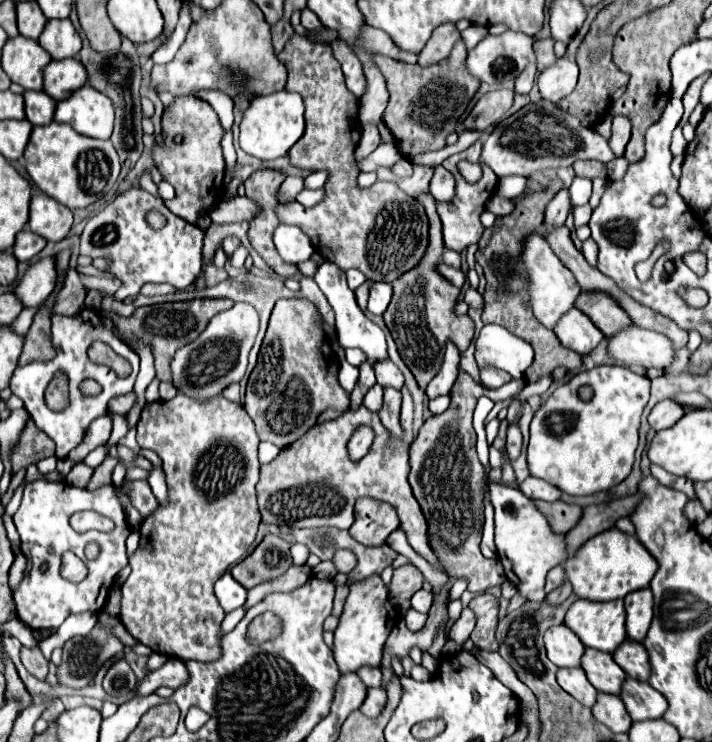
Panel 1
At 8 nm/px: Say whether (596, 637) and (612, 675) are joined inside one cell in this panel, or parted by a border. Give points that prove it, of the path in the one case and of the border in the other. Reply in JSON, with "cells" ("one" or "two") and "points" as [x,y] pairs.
{"cells":"two","points":[[585,648],[598,649],[598,651],[605,651],[612,654]]}

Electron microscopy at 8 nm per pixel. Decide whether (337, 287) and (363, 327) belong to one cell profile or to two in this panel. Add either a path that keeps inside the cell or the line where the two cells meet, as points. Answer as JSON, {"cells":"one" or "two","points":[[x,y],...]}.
{"cells":"one","points":[[348,325]]}

